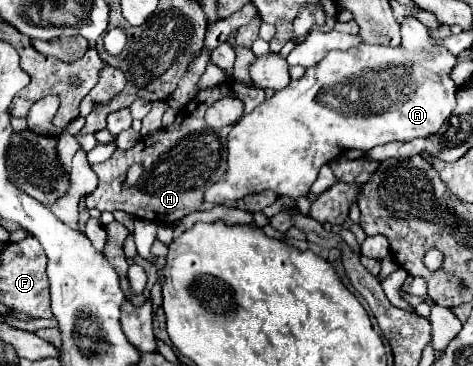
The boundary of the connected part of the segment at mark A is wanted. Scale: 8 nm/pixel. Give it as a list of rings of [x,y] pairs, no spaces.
[[[417,18],[403,20],[401,44],[397,48],[359,44],[349,50],[331,50],[321,62],[307,68],[299,80],[291,80],[287,88],[277,90],[253,112],[235,122],[227,136],[227,172],[211,188],[207,188],[205,202],[223,204],[227,200],[239,200],[247,194],[257,194],[263,190],[273,190],[279,196],[291,198],[307,196],[319,168],[337,159],[345,148],[369,152],[371,148],[393,140],[407,142],[435,134],[455,108],[457,86],[449,76],[455,64],[457,56],[437,44]]]

